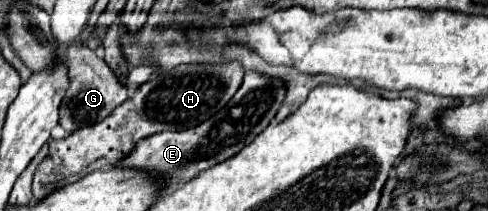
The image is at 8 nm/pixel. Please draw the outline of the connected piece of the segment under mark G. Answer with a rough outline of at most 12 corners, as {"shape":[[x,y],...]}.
{"shape":[[86,45],[66,51],[70,87],[60,125],[106,119],[128,97],[106,61]]}

